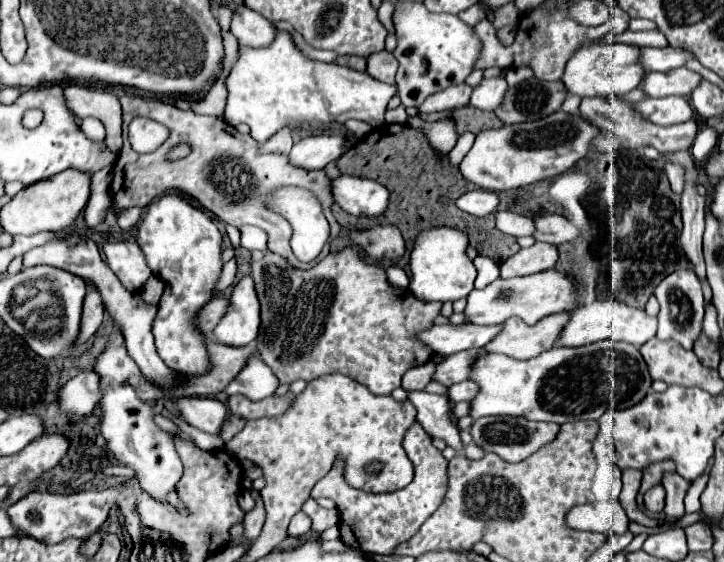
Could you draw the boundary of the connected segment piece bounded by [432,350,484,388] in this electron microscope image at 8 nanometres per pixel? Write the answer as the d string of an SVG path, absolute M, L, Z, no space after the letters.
M466 350L444 358L440 364L436 364L432 380L440 382L446 388L456 382L468 380L468 358L476 358L476 354L484 354L484 350Z

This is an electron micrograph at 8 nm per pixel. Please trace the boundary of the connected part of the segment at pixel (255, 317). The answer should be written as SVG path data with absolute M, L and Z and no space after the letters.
M244 274L228 296L226 314L212 330L212 338L228 346L244 346L256 340L258 328L260 304L254 292L254 280L250 274Z

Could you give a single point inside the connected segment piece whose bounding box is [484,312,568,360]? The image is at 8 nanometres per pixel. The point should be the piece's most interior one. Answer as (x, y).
(516, 339)

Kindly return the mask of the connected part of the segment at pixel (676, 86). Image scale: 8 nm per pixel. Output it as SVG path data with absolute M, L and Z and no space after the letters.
M676 68L668 72L650 72L644 76L644 82L640 88L646 92L646 96L662 98L662 96L688 96L690 90L694 90L700 82L700 74L692 72L688 68Z

